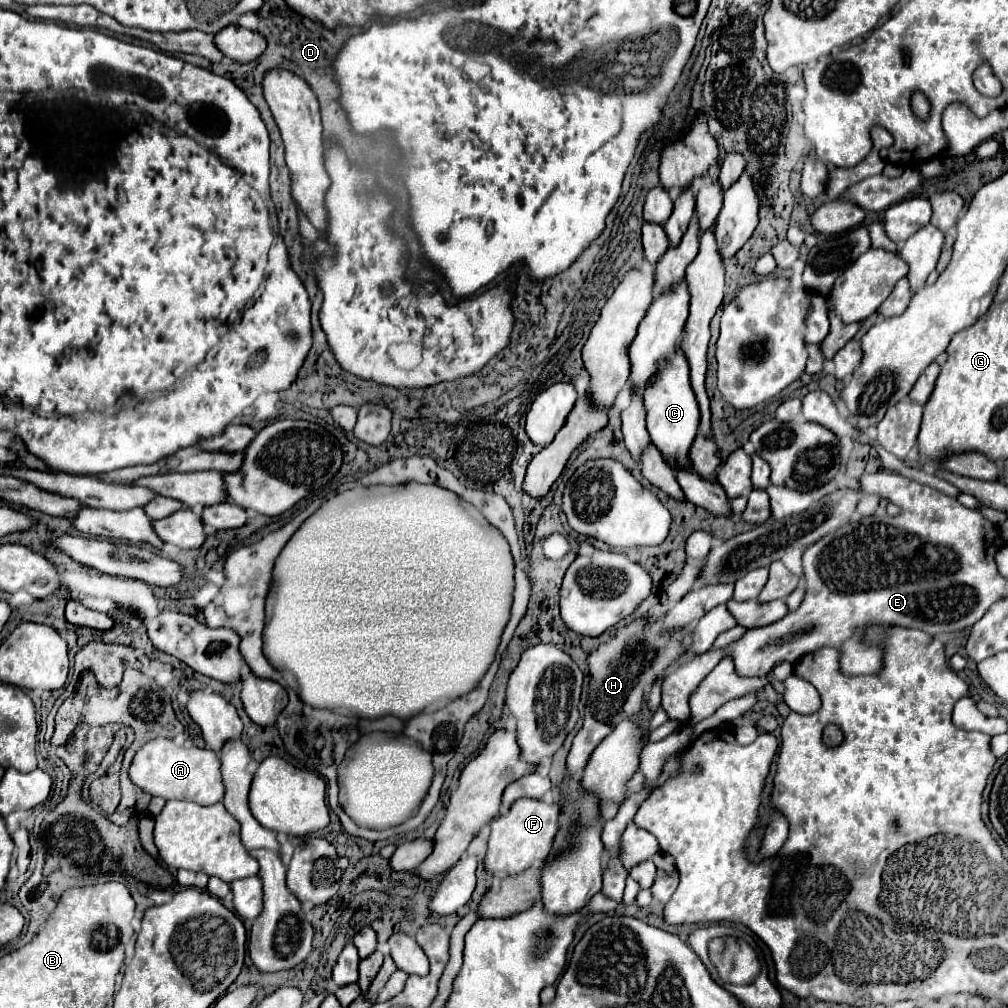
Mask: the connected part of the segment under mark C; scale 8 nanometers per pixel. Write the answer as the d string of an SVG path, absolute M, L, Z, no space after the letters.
M677 348L673 352L673 356L669 356L669 358L665 358L665 362L661 362L657 374L653 374L653 380L649 380L647 386L643 388L643 400L645 400L645 408L647 408L647 426L649 426L653 444L657 444L657 448L661 452L665 452L665 460L671 466L673 466L675 456L681 458L681 462L689 462L687 450L697 434L699 406L697 406L695 394L691 390L689 362L681 348Z

